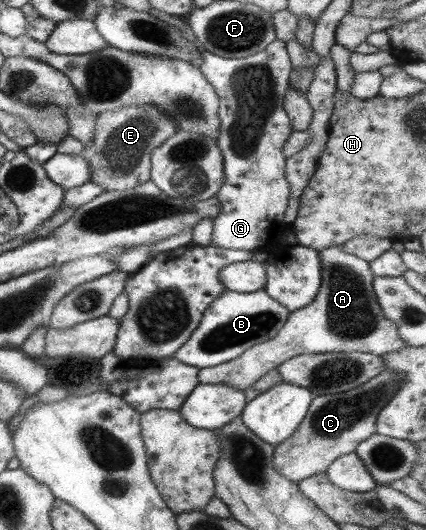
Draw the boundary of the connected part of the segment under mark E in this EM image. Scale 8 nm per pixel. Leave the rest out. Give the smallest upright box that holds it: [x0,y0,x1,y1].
[80,104,176,191]

